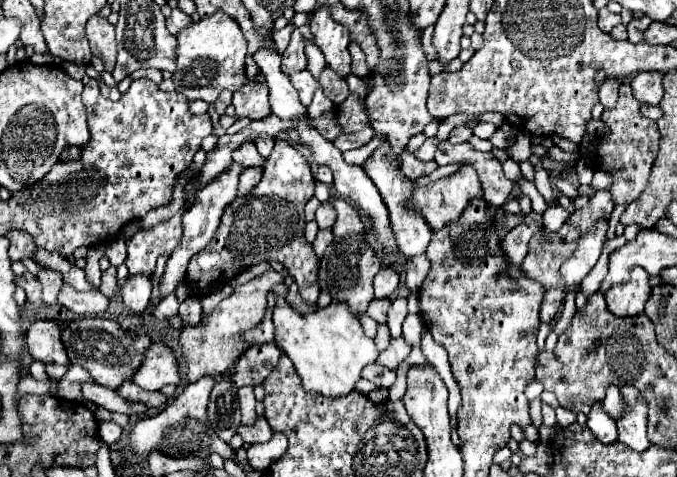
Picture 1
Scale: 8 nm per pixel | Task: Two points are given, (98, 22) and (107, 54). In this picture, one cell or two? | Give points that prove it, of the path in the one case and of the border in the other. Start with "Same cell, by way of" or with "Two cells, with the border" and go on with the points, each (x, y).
Same cell, by way of (98, 38)

